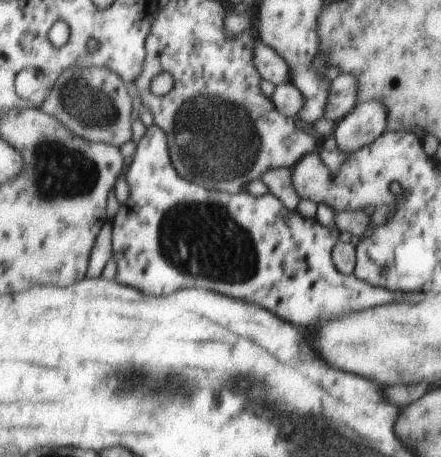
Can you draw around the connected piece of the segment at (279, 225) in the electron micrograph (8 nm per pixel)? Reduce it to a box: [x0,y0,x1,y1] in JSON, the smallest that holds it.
[112,123,425,325]

